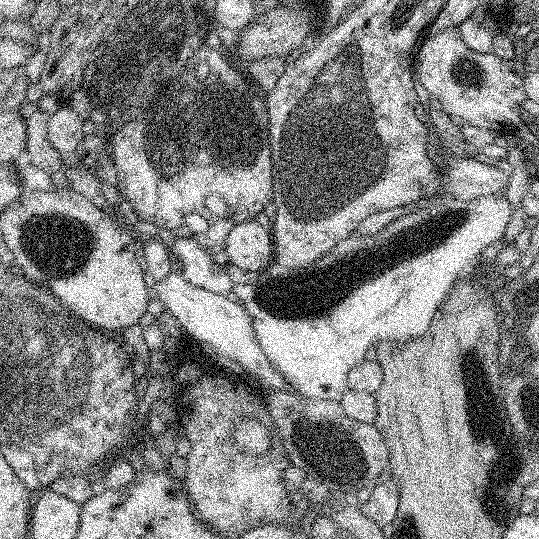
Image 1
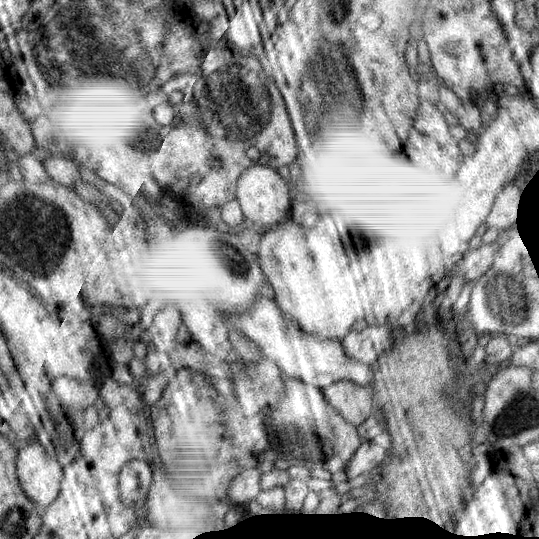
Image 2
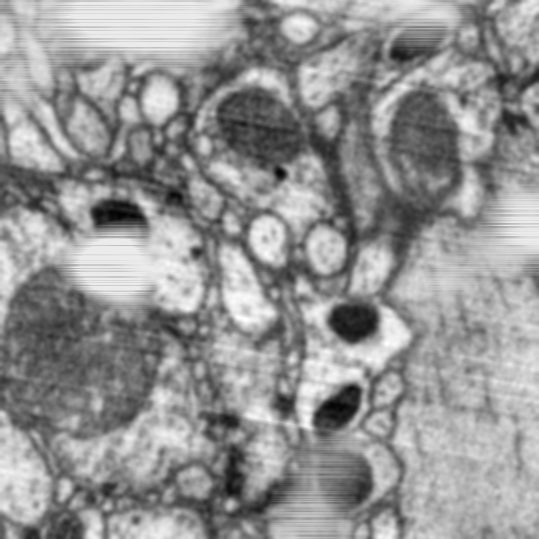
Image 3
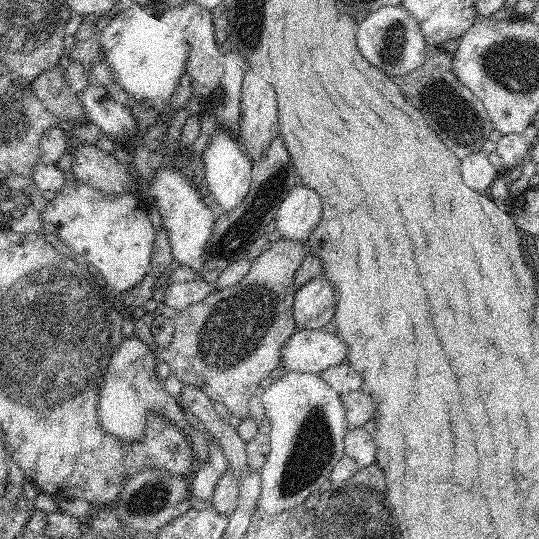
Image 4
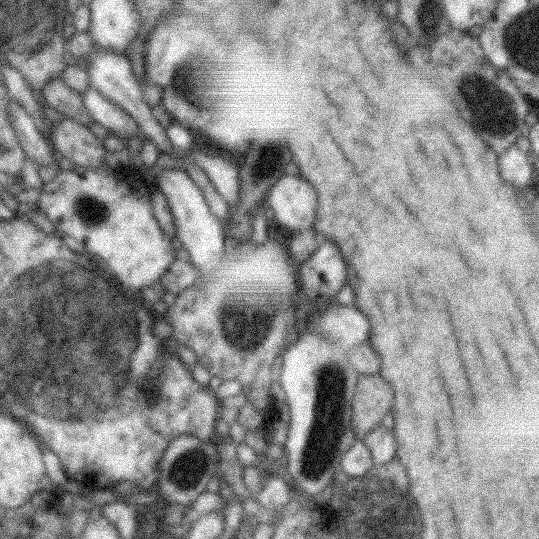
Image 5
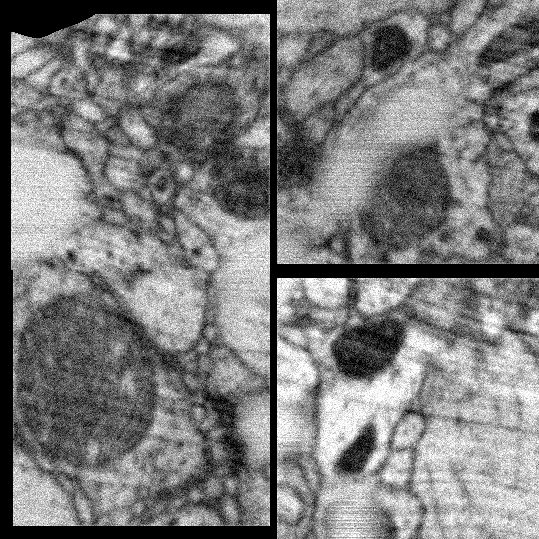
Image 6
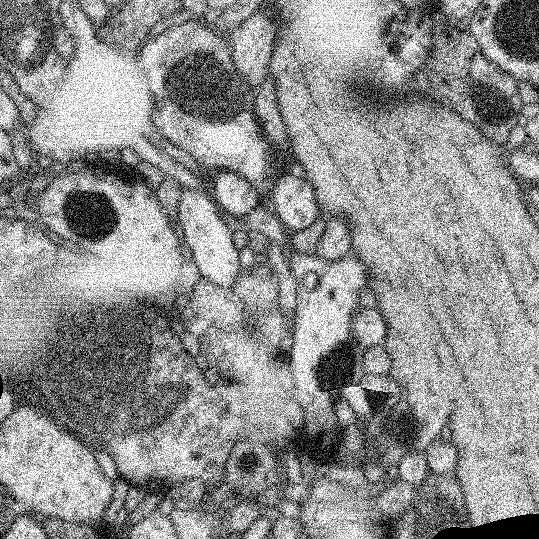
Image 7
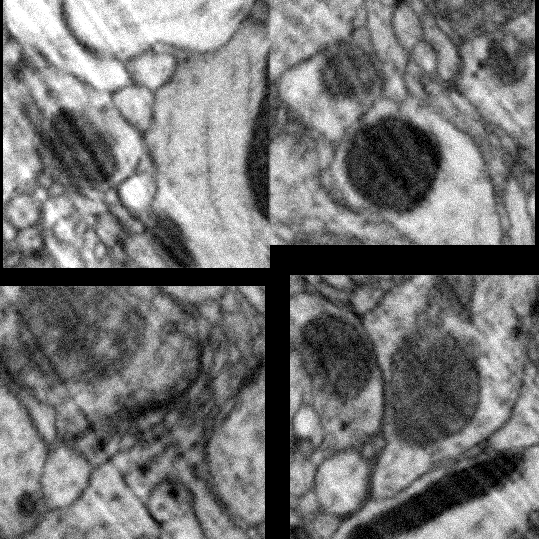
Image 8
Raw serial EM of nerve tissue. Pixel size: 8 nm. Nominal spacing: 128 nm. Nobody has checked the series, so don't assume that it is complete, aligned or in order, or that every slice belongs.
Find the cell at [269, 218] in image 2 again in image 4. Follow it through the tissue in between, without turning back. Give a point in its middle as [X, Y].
[300, 214]

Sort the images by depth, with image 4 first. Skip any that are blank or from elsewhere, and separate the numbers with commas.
4, 5, 7, 3, 6, 1, 8, 2

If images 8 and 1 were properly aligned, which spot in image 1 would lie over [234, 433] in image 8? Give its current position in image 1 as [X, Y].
[199, 461]

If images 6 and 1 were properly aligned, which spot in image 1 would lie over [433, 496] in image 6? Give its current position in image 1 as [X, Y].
[389, 432]

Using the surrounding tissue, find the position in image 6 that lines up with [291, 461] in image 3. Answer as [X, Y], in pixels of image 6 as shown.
[302, 517]

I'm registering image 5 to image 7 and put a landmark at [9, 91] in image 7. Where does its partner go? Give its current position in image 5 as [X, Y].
[13, 85]

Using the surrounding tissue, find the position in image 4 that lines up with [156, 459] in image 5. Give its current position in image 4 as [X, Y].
[127, 477]

